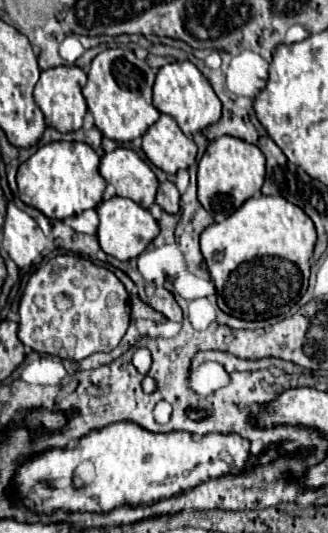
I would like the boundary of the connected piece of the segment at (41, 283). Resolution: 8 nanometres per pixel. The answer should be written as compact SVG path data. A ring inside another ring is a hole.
M56 256L40 266L30 276L20 298L20 342L34 352L52 354L62 360L82 360L94 352L114 350L128 324L130 306L124 284L110 270L82 256ZM56 294L68 300L64 310L56 304Z

